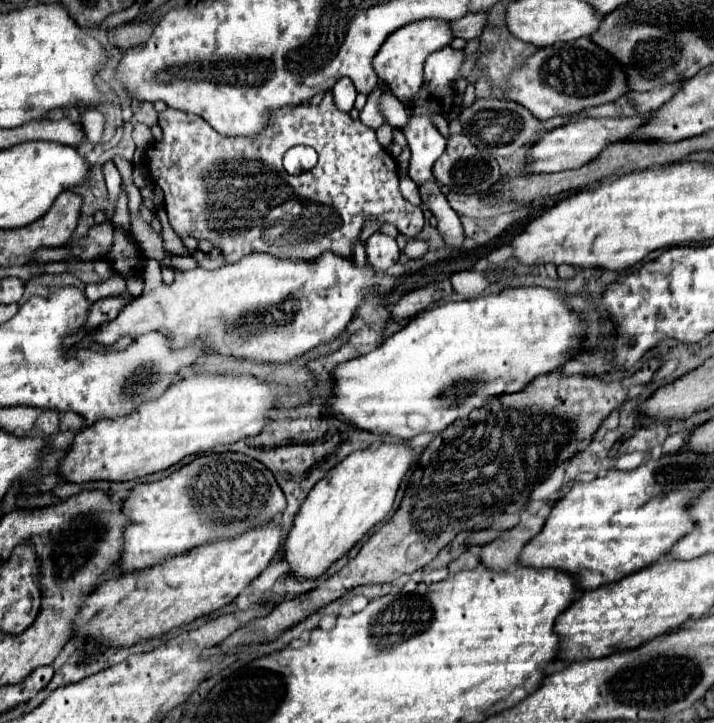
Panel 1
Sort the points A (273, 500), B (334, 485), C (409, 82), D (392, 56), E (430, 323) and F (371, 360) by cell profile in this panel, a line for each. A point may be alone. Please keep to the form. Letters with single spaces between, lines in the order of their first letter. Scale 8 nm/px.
A
B
C D
E F

